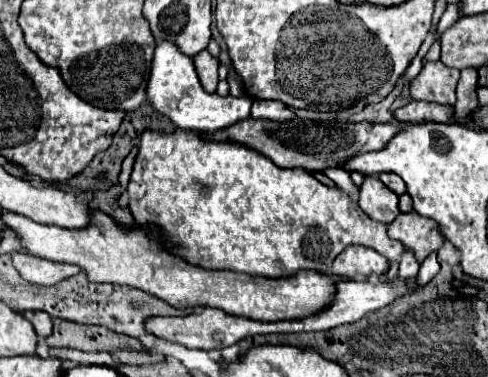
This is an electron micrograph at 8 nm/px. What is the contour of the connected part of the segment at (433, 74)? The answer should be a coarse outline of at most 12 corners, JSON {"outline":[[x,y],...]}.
{"outline":[[425,62],[413,100],[455,104],[459,70]]}

